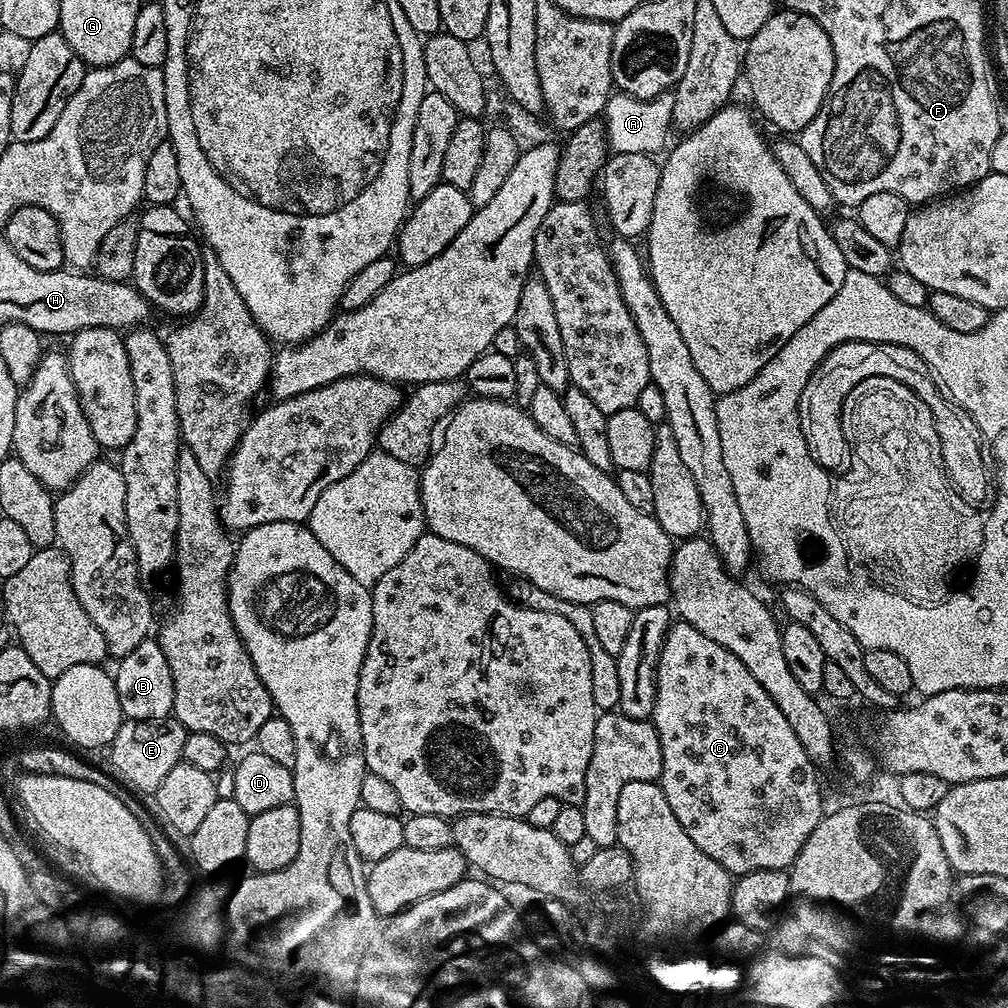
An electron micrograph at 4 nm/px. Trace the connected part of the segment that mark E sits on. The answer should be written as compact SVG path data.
M175 718L166 720L129 720L114 734L110 745L112 752L111 771L123 781L129 789L137 793L154 794L162 786L162 778L174 770L174 766L184 759L184 747L189 731L183 728Z

